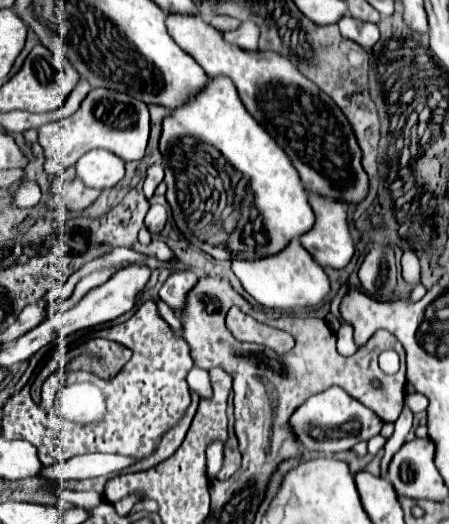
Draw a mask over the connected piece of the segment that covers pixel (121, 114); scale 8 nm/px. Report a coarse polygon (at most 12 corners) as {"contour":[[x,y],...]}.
{"contour":[[94,88],[76,114],[38,128],[44,172],[64,174],[88,150],[140,160],[144,102]]}

